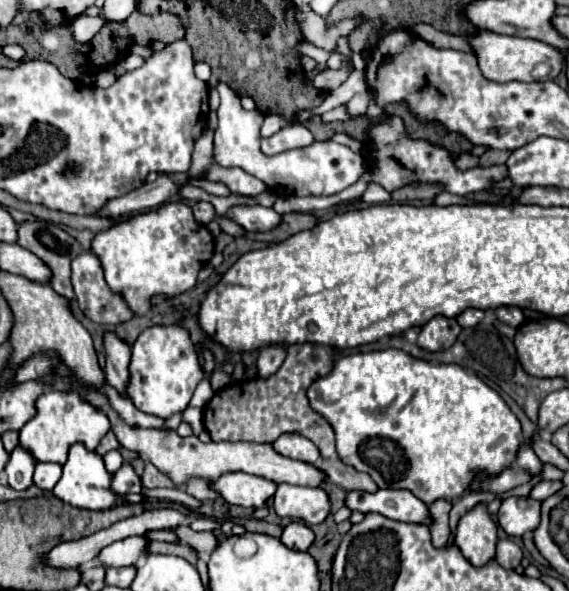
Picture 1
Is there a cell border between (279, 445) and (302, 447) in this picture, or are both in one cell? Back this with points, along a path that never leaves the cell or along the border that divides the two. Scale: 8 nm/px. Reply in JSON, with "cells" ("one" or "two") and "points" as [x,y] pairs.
{"cells":"one","points":[[291,447]]}

